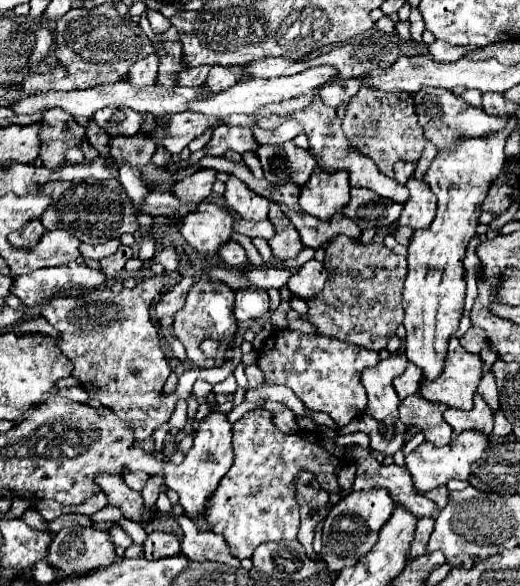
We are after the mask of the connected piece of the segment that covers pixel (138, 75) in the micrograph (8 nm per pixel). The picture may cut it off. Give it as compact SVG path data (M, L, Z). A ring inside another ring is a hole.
M150 54L136 64L130 66L130 82L134 86L146 86L156 82L156 72L158 72L158 56Z

